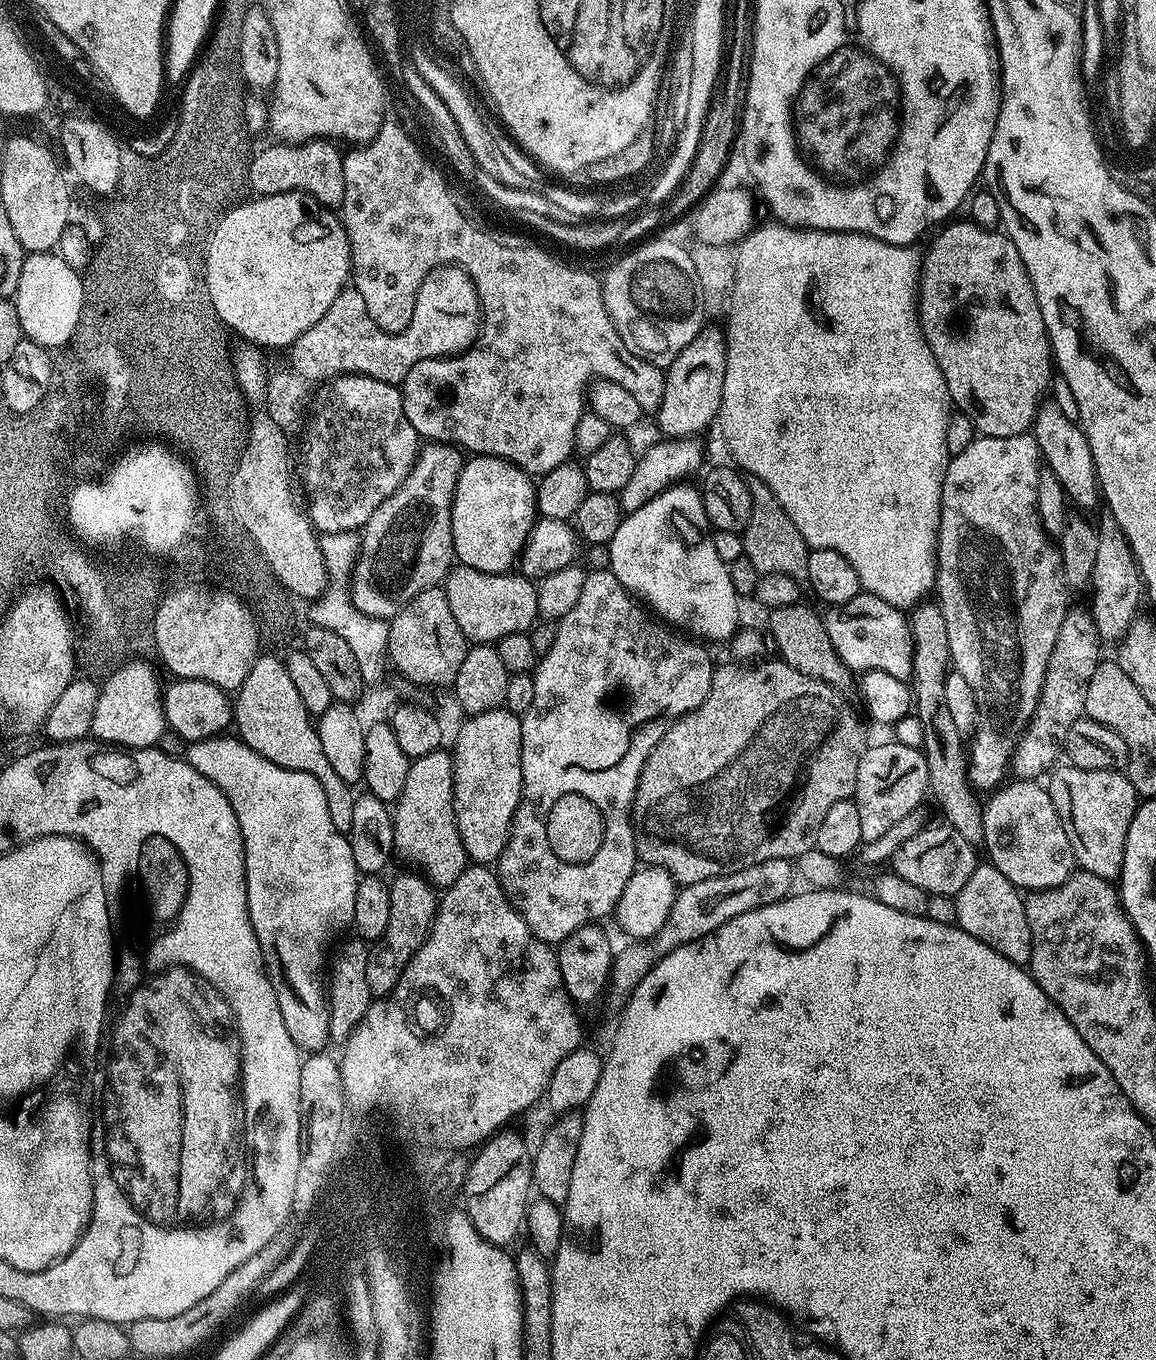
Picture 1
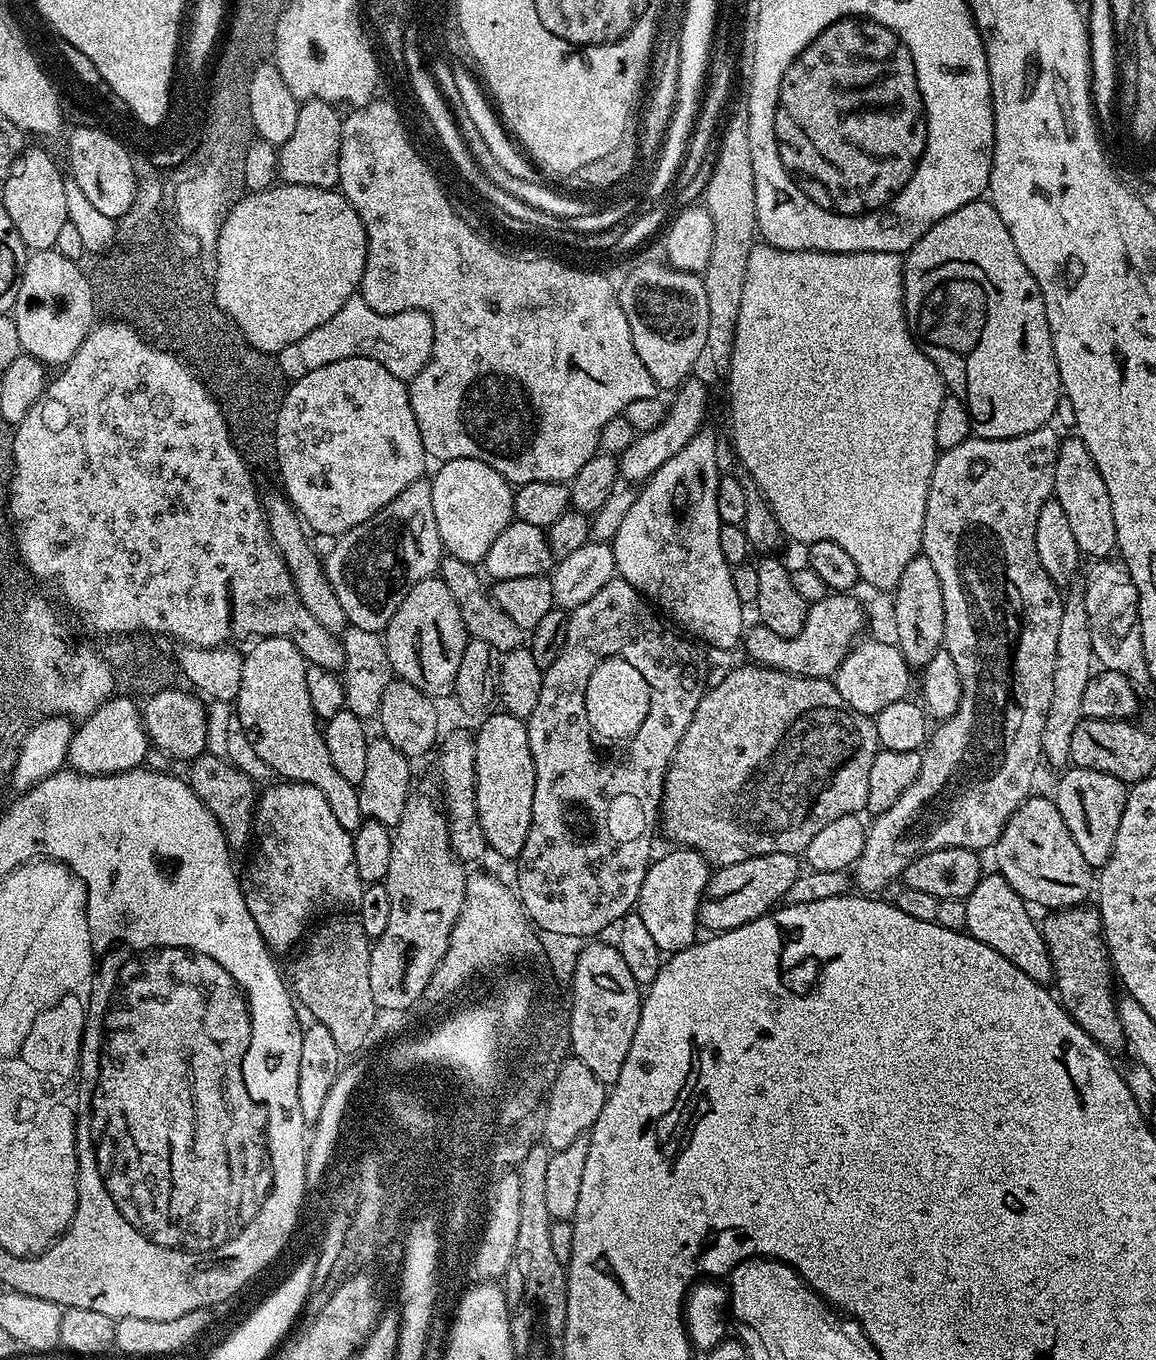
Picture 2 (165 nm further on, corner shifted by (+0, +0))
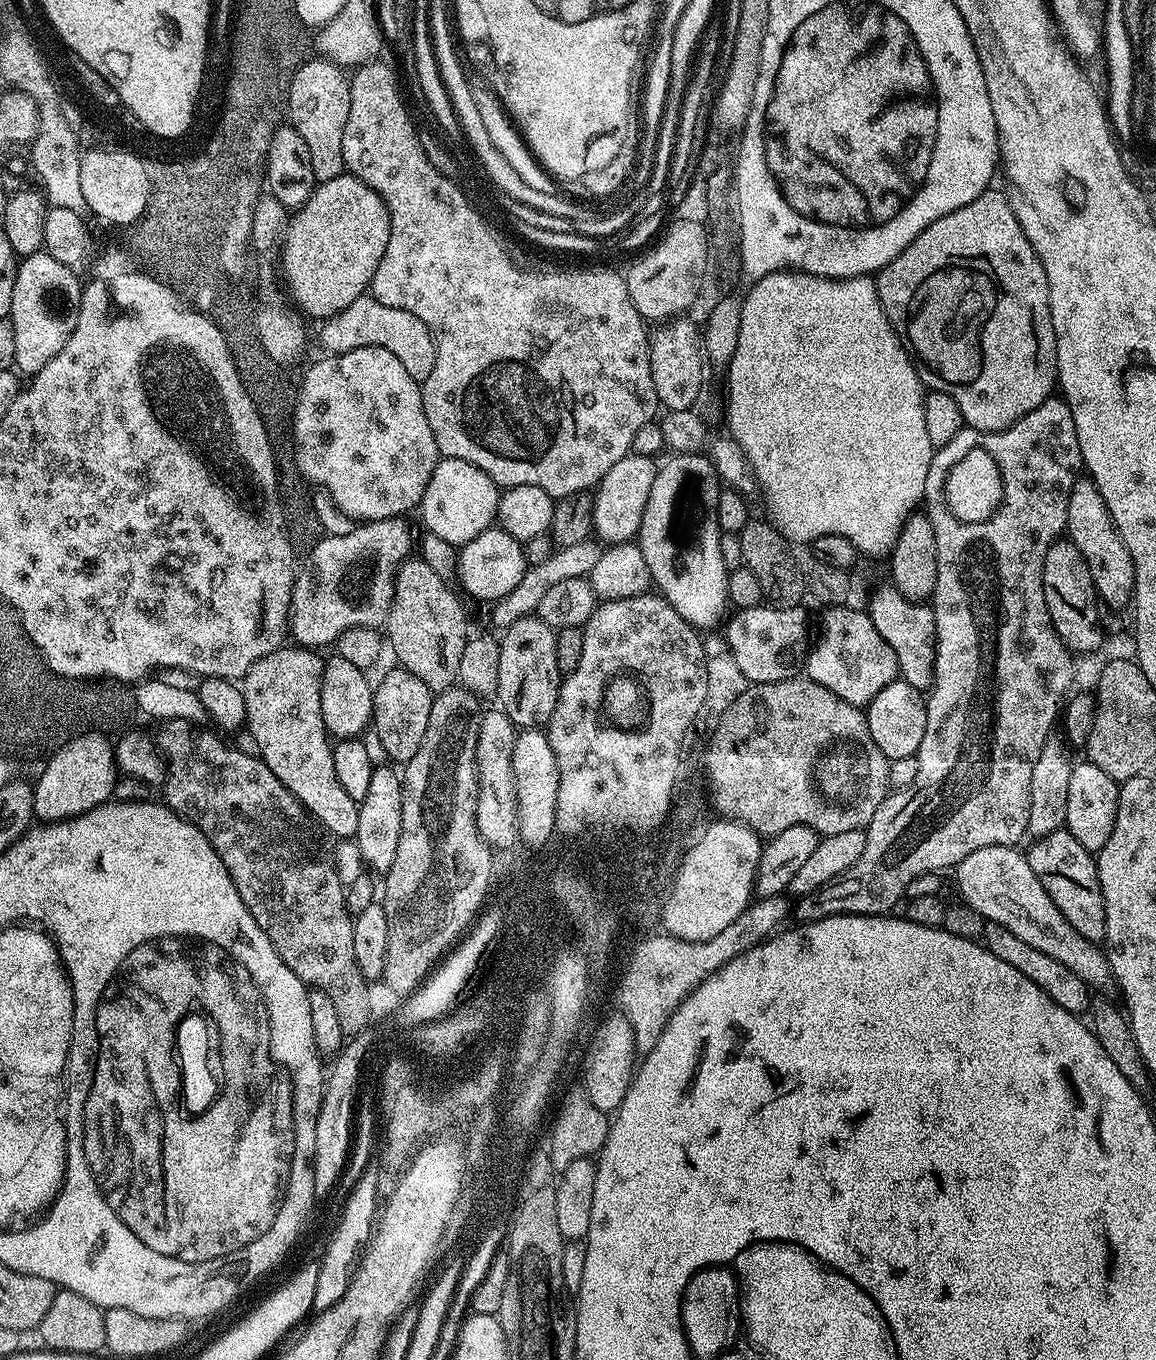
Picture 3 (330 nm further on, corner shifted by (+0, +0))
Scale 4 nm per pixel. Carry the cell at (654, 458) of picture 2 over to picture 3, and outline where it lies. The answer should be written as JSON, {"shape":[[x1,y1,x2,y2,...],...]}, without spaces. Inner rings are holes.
{"shape":[[635,454,624,456,622,462,614,462,614,466,606,470,594,492,594,522,592,523,595,535,605,545,631,541,639,533,642,514,646,508,646,498,650,498,650,486,654,486,657,471,658,464,653,457]]}

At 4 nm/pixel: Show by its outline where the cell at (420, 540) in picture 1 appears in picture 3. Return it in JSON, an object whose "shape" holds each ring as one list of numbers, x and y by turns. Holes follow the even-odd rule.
{"shape":[[391,516,385,520,370,520,357,523,357,528,344,532,341,536,325,535,307,553,302,571,297,575,296,585,292,587,292,610,290,613,290,636,297,645,320,650,323,644,335,645,336,639,347,628,379,629,387,621,388,611,392,609,392,599,396,589,396,576,400,566,414,552,414,536,407,519]]}

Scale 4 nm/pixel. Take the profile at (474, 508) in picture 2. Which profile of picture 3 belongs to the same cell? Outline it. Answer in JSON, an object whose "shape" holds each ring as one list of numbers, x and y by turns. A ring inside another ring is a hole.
{"shape":[[441,459,424,491,418,512,424,515,424,528,457,546,470,543,478,534,493,527,501,489,485,472,465,460]]}

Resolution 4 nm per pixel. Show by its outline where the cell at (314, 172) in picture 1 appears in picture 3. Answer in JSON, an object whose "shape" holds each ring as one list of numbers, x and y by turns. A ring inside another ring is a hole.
{"shape":[[323,60,304,68,296,77,292,89,292,110,296,118,298,134,310,150,310,162,314,166,317,181,333,180,345,175,342,158,342,134,346,134,346,118,350,118,350,80,339,64]]}

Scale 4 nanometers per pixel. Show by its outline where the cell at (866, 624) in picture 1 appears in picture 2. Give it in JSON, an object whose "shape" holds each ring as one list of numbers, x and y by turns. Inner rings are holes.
{"shape":[[829,594,809,604,806,626,794,638,782,638,762,623,749,627,742,637,742,648,748,651,747,659,762,668,776,668,795,676,835,677,840,663,847,658,857,643,860,631,866,628,866,608,852,594]]}

